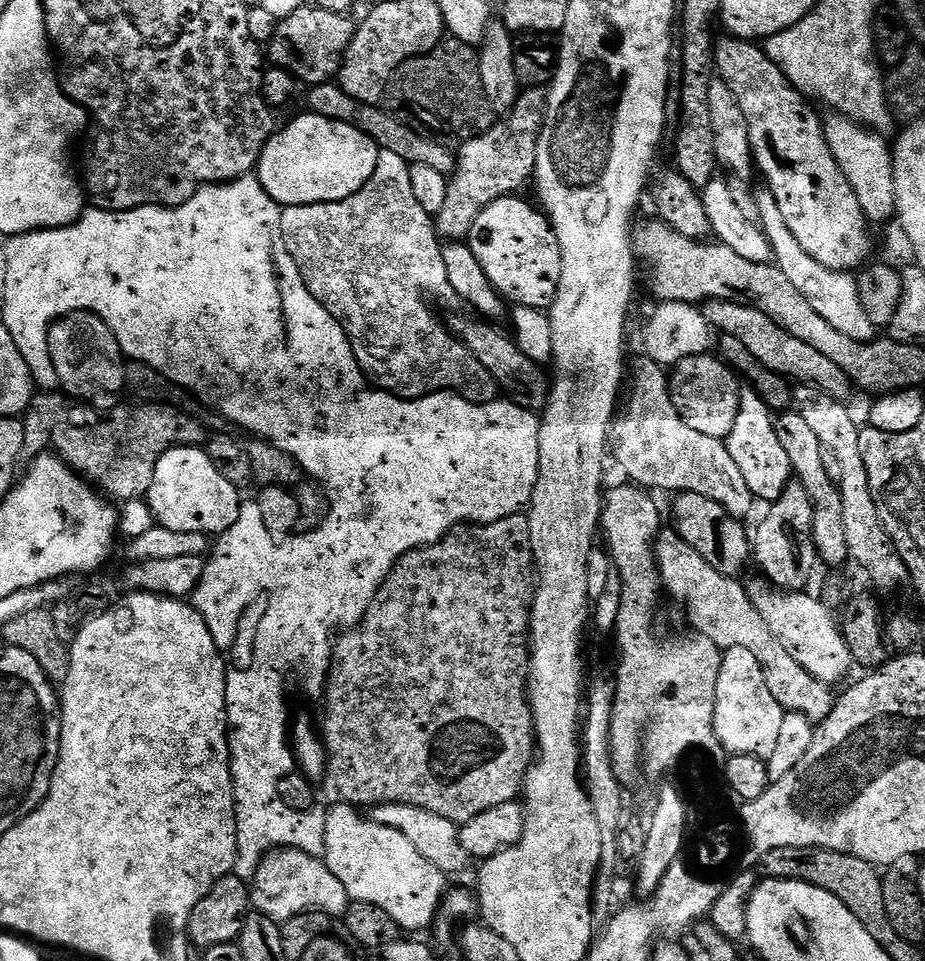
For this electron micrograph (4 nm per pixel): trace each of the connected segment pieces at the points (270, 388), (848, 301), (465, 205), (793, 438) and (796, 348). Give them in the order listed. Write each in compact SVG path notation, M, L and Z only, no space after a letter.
M249 174L240 176L236 180L229 180L226 184L209 184L200 188L198 194L190 198L190 202L177 208L146 206L129 212L107 212L92 206L80 215L79 220L75 220L65 228L43 228L41 232L27 232L21 236L11 237L6 243L8 265L6 266L6 302L2 305L2 312L4 312L2 323L10 330L10 338L14 338L14 346L18 346L22 358L26 358L26 366L30 366L33 381L39 387L41 384L41 389L52 390L59 385L60 379L54 370L54 362L50 358L49 330L56 321L64 319L65 316L72 316L75 312L94 313L98 318L102 318L102 322L106 322L106 326L110 326L118 346L124 351L129 361L145 364L158 370L158 374L174 381L179 388L187 390L193 397L201 396L210 407L217 408L230 423L237 424L238 427L245 428L256 436L261 436L264 444L273 444L276 448L290 454L300 463L301 473L327 492L330 519L319 530L305 531L303 533L305 536L296 534L291 538L280 539L270 530L266 530L266 522L262 522L262 510L258 506L241 507L238 522L234 522L234 526L230 526L230 530L215 541L202 570L202 578L190 597L192 607L200 611L206 626L210 626L210 634L214 638L216 649L224 657L228 674L226 686L228 749L232 759L232 793L236 799L236 860L232 872L233 875L250 882L256 876L257 868L268 852L281 848L296 849L316 859L322 858L328 865L330 874L334 874L334 878L338 878L338 882L346 886L349 897L353 901L370 902L381 910L386 910L386 914L390 914L390 918L394 918L394 922L398 922L398 926L405 933L420 934L423 928L431 929L437 919L440 905L443 904L446 895L445 877L438 870L438 866L434 866L434 862L426 862L426 858L418 854L418 850L411 844L410 838L406 838L406 834L374 822L352 806L341 807L340 816L326 817L320 808L304 812L290 810L279 797L278 782L282 782L282 778L286 778L297 767L294 749L290 743L288 679L296 675L304 683L304 688L310 695L323 697L334 667L336 627L340 627L340 630L347 629L349 626L359 624L367 616L373 602L376 601L377 594L380 593L380 587L386 582L392 568L407 552L437 544L461 525L494 524L499 520L510 519L523 513L531 505L534 486L538 482L541 417L511 399L508 401L497 398L487 404L477 404L475 400L469 400L467 396L451 390L432 392L428 396L419 398L405 398L375 386L364 388L366 377L364 371L360 369L352 343L348 340L344 328L333 318L330 310L326 310L326 306L322 306L318 298L314 298L314 294L310 294L294 258L288 252L282 234L281 211L281 205L276 204L274 198L270 198L270 194L266 194L259 179Z
M767 186L761 187L761 192L756 196L756 204L760 207L758 223L772 247L772 259L782 274L786 274L786 278L790 278L790 282L797 287L802 298L806 298L806 302L810 302L810 306L814 306L814 310L818 310L818 314L822 314L822 318L826 318L826 322L837 327L842 334L855 340L871 342L877 339L878 330L862 306L859 279L852 272L835 272L810 258L810 254L798 244L798 238L794 238L790 232L790 226L786 226L786 218L782 216L782 210L776 205L774 194Z
M540 90L521 91L511 108L512 113L505 120L497 119L483 134L459 145L456 167L448 181L446 206L438 214L441 229L463 229L467 220L476 220L498 197L519 193L519 188L535 177L540 131L548 112L547 95Z
M781 411L775 417L778 439L782 446L786 446L786 454L790 458L790 466L798 477L799 484L810 494L812 505L816 507L814 518L814 542L816 554L821 561L829 565L829 569L836 570L849 563L848 542L846 540L846 526L842 522L842 498L838 484L826 474L825 463L822 462L824 448L820 444L818 434L814 434L807 415L803 411Z
M709 300L702 308L709 325L719 333L740 338L764 367L793 381L802 380L818 384L829 397L841 402L850 400L854 385L844 371L830 358L823 357L814 346L795 338L788 331L782 330L768 315L762 314L756 307L741 301Z

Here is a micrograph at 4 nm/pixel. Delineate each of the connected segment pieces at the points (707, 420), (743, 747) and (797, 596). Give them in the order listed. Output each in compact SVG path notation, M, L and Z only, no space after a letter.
M705 354L682 358L682 362L671 369L670 379L677 410L687 425L709 438L727 441L740 413L742 387L737 373L719 355Z
M739 646L727 649L719 674L714 718L720 748L733 756L772 756L778 746L778 738L786 731L784 719L785 710L778 698L770 694L770 686L758 658L754 658L750 650L741 650Z
M763 578L747 581L746 587L750 602L754 602L758 614L762 614L774 638L782 642L786 654L790 654L790 658L794 658L794 662L798 662L802 670L814 674L814 678L829 686L845 683L843 680L847 678L848 671L854 668L854 661L844 641L841 625L832 610L815 595L808 596L807 591L786 592L773 588Z

